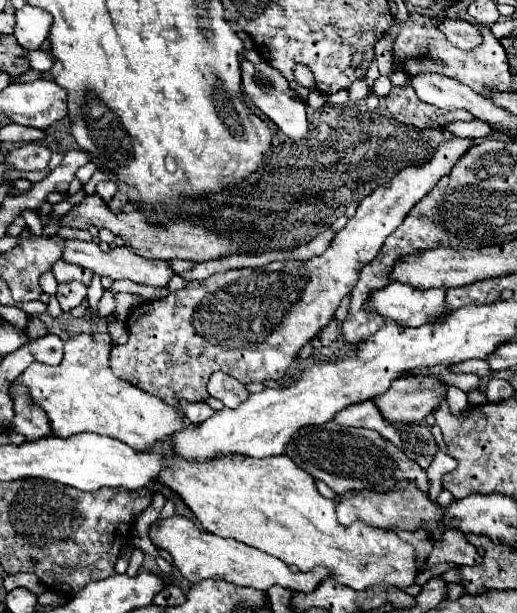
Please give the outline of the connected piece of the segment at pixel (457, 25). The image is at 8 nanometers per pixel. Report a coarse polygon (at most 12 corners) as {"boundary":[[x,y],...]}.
{"boundary":[[444,20],[438,28],[456,48],[482,44],[478,28],[464,20]]}

